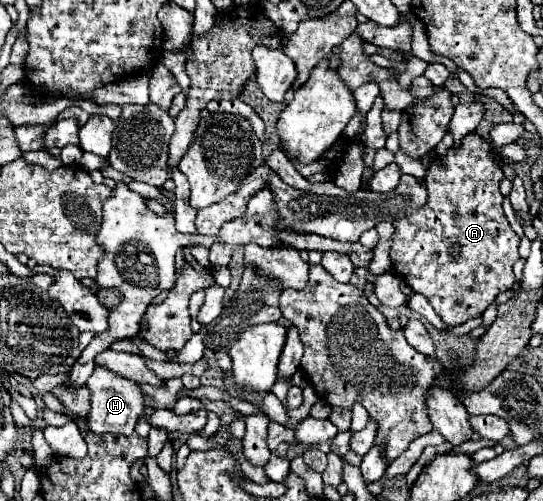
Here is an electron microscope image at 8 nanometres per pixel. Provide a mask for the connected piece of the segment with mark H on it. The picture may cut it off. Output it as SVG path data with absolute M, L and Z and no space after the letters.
M97 366L95 372L87 380L87 388L91 392L91 410L87 414L89 430L95 434L125 434L131 436L135 432L135 424L143 412L141 390L135 382L111 372L105 366Z

